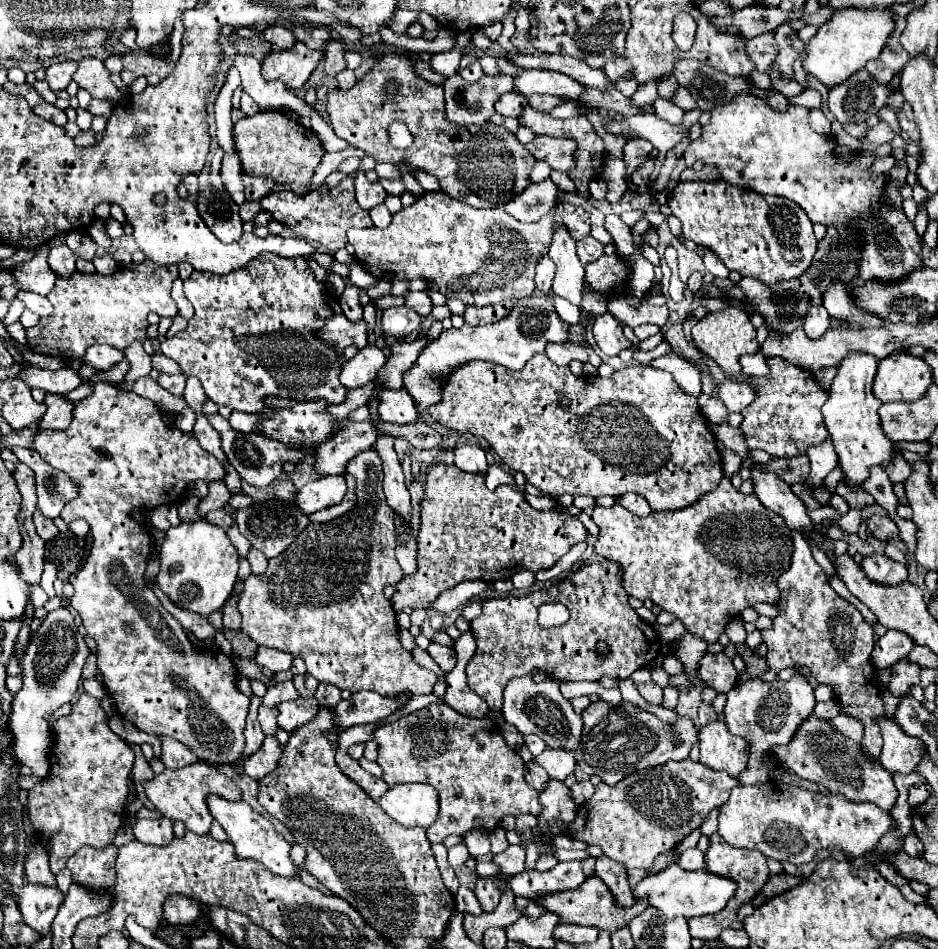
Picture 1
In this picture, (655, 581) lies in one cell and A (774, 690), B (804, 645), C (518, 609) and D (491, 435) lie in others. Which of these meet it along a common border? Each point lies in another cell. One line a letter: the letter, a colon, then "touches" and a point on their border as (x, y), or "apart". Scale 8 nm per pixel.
A: apart
B: touches (778, 587)
C: touches (619, 565)
D: touches (690, 505)

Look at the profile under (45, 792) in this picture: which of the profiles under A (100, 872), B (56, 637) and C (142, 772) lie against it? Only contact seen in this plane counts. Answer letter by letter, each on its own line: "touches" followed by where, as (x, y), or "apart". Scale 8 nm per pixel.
A: touches (88, 846)
B: touches (49, 758)
C: touches (133, 753)

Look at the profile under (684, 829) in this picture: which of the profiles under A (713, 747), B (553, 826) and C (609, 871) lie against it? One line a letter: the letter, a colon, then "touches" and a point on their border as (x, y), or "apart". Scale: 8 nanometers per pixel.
A: touches (717, 770)
B: touches (570, 822)
C: touches (615, 861)

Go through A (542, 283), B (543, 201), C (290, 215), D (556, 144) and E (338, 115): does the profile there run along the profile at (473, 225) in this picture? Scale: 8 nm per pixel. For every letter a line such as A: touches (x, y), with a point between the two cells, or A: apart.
A: touches (535, 270)
B: touches (524, 221)
C: touches (355, 227)
D: apart
E: touches (468, 203)

